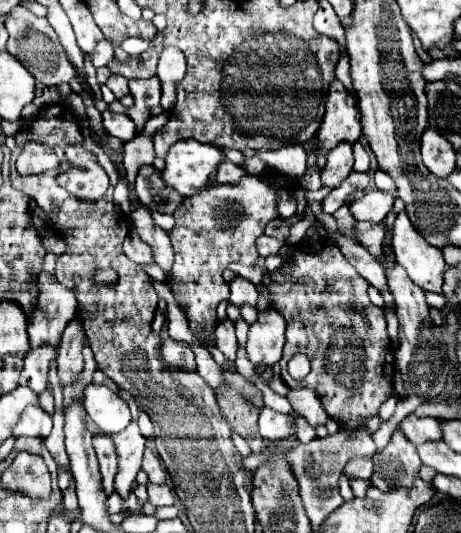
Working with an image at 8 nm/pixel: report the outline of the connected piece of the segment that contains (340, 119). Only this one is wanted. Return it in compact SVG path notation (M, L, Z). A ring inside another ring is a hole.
M334 80L330 84L326 114L316 136L320 140L316 148L316 156L328 154L342 140L354 144L360 138L356 96L350 90L346 90L340 80Z

